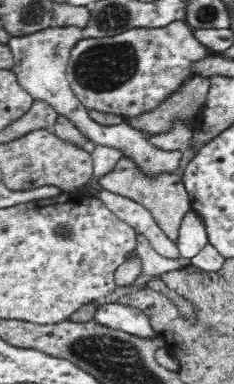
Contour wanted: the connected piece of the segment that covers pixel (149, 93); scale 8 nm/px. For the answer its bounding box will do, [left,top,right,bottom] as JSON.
[67,21,213,119]

